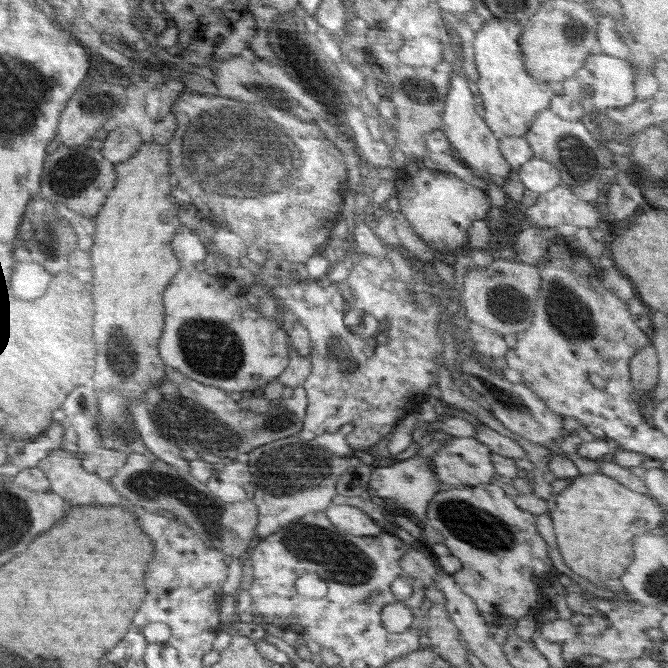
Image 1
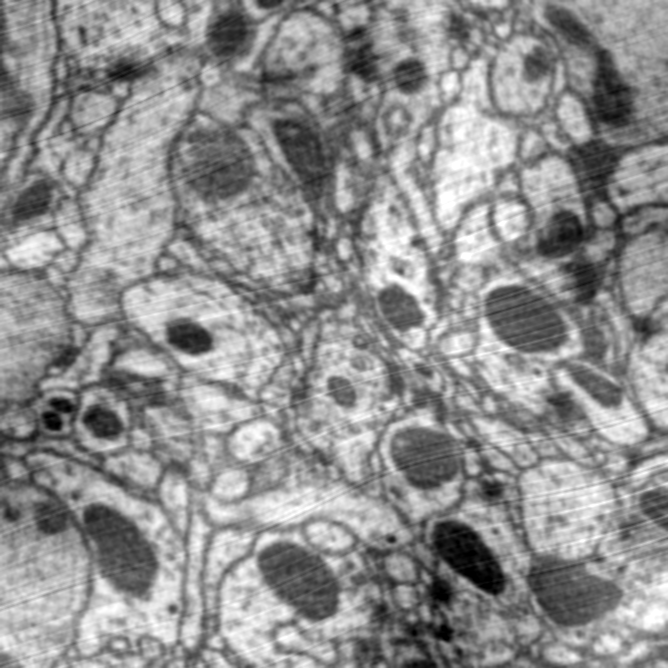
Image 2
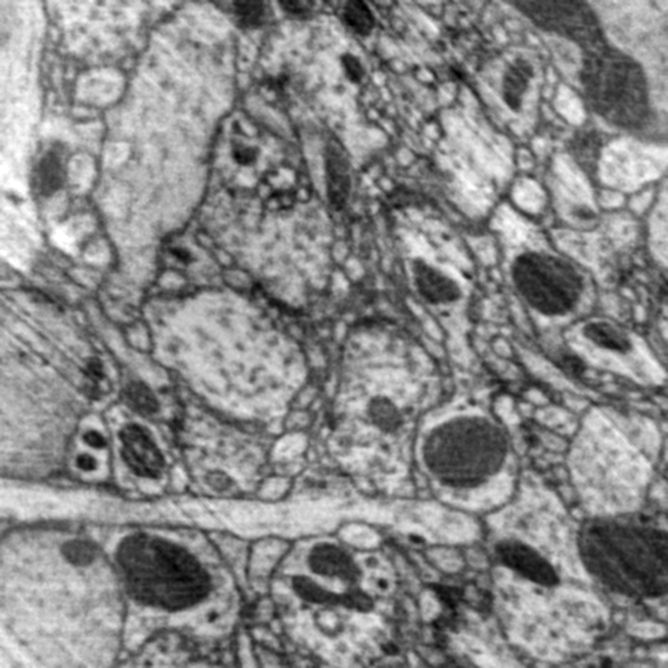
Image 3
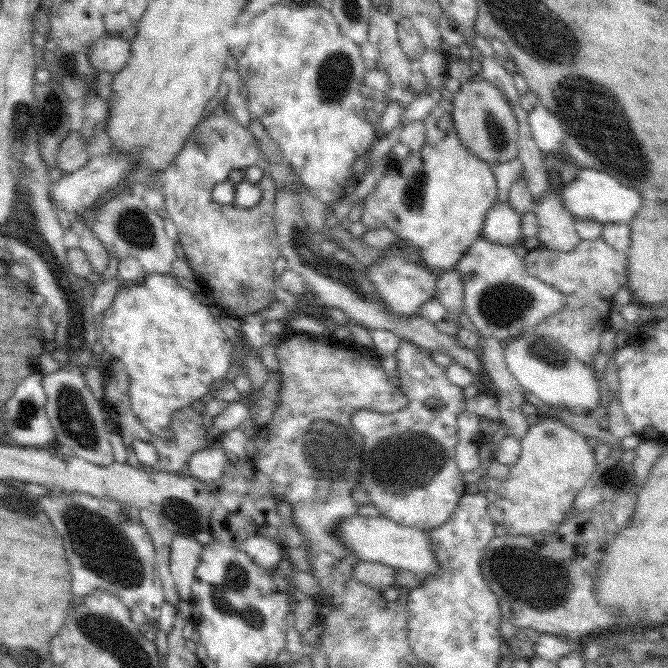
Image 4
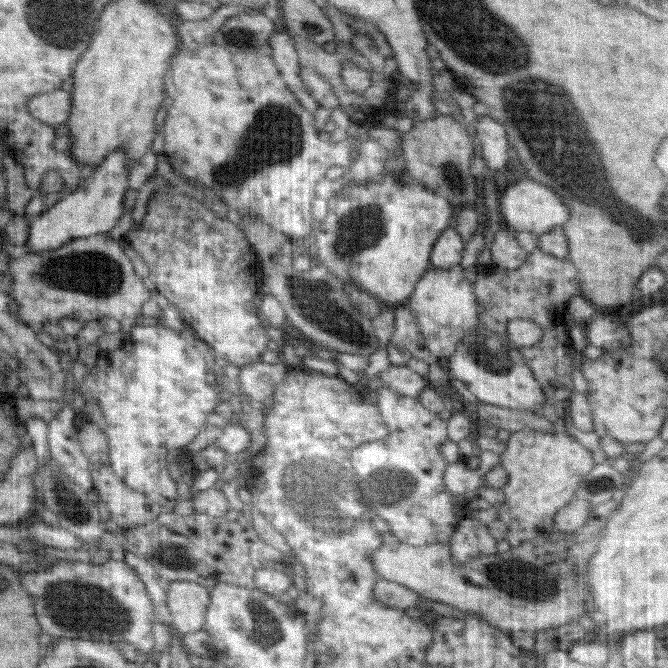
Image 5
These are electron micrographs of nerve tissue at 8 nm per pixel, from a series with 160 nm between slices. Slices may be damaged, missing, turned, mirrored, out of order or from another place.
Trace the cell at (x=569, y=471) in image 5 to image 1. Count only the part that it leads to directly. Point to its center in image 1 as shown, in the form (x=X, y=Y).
(x=599, y=518)

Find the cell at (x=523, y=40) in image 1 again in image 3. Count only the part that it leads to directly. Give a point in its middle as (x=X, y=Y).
(x=509, y=87)

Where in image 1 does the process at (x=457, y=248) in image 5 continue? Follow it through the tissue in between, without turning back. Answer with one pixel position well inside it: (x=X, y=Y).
(x=538, y=176)

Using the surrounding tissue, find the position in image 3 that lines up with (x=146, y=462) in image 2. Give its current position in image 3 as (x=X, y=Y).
(x=180, y=493)

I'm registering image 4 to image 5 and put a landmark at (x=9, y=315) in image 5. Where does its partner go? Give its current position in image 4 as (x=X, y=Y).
(x=49, y=254)

